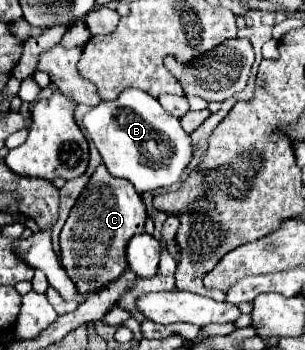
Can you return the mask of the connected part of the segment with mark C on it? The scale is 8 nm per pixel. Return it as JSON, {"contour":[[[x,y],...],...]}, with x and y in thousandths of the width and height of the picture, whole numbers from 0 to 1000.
{"contour":[[[331,466],[298,500],[285,534],[266,546],[259,569],[246,574],[193,677],[200,751],[220,786],[252,814],[259,837],[344,820],[351,809],[403,786],[403,774],[416,769],[416,689],[436,671],[469,666],[475,626],[475,580],[462,557],[443,551],[443,534],[423,517],[364,506],[364,494],[351,494],[351,477]]]}

